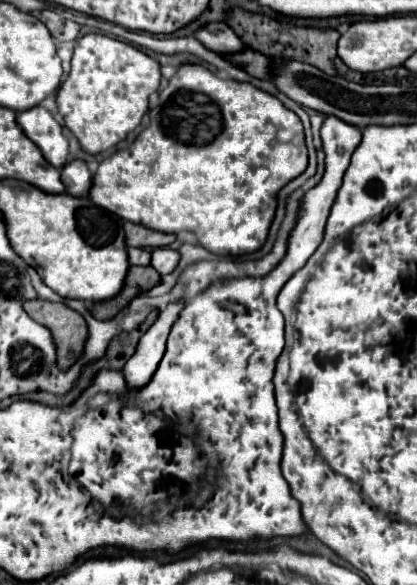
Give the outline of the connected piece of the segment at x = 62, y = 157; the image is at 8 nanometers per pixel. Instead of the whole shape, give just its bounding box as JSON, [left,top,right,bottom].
[18,106,70,168]

